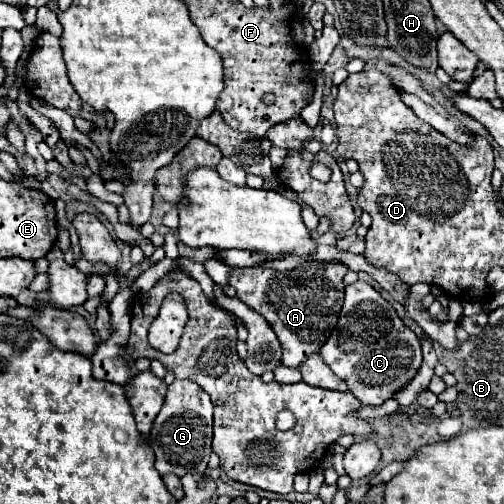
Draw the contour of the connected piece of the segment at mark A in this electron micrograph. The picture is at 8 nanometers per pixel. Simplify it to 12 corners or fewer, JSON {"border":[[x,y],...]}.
{"border":[[233,267],[295,369],[335,329],[349,269]]}

